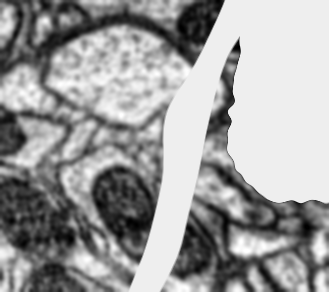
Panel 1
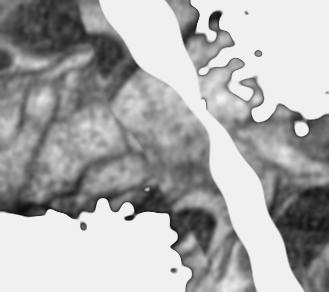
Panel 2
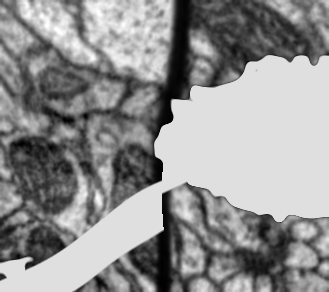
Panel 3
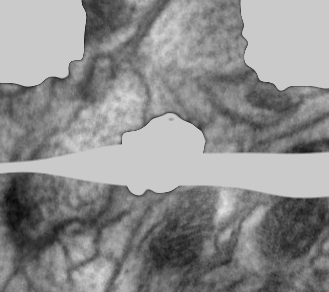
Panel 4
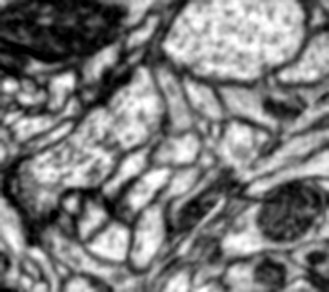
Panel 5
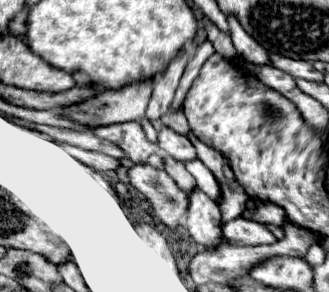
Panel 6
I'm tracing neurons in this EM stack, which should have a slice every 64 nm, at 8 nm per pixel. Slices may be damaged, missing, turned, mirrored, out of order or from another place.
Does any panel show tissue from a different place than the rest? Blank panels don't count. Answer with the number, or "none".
none

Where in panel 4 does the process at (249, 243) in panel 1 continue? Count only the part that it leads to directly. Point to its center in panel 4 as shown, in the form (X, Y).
(115, 237)

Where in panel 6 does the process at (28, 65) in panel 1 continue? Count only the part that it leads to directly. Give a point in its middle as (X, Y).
(8, 59)

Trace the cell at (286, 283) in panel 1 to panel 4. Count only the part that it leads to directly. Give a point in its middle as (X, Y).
(51, 256)

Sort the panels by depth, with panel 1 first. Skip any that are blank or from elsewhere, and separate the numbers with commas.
1, 2, 3, 4, 5, 6

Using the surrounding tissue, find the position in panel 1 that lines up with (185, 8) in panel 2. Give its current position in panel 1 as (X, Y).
(166, 5)

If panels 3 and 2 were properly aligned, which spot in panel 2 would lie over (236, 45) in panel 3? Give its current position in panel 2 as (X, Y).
(52, 47)

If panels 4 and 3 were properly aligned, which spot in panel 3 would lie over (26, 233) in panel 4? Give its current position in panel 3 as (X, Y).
(268, 266)

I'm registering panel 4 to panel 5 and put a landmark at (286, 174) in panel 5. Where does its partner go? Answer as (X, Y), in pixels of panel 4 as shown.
(300, 136)

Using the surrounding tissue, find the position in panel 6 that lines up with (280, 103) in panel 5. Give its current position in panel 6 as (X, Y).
(75, 108)

